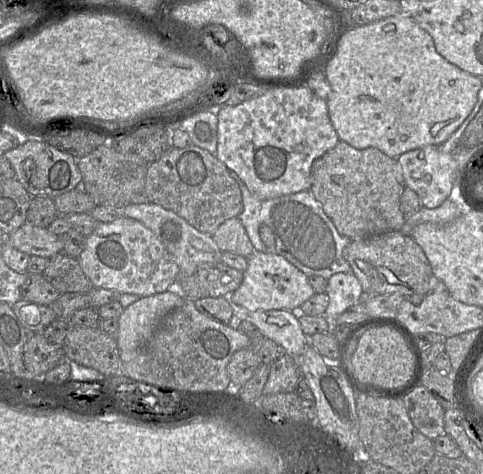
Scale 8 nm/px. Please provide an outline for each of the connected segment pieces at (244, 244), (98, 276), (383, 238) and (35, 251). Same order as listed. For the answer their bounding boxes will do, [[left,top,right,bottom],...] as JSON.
[[212,217,255,257],[78,216,179,296],[343,231,445,297],[6,222,62,258]]

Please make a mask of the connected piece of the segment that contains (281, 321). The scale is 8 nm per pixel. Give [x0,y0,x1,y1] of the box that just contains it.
[232,304,309,357]

